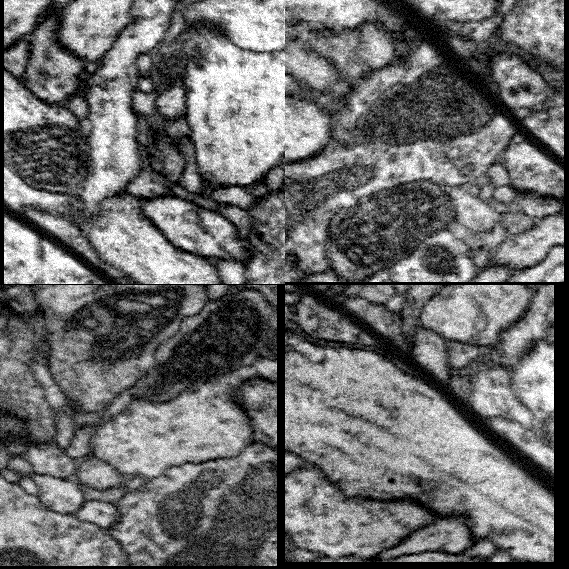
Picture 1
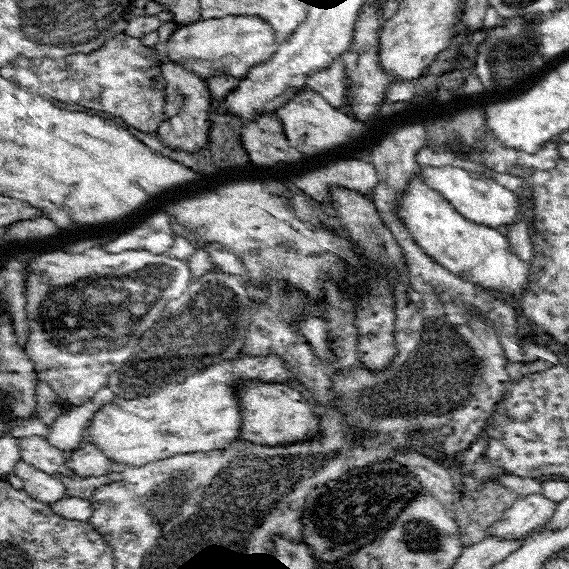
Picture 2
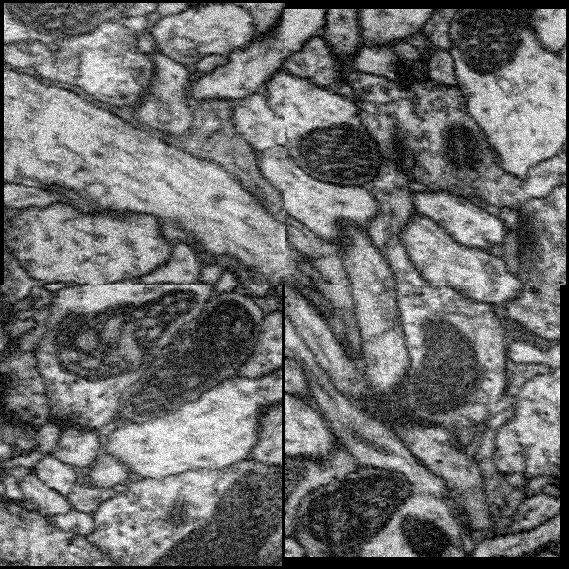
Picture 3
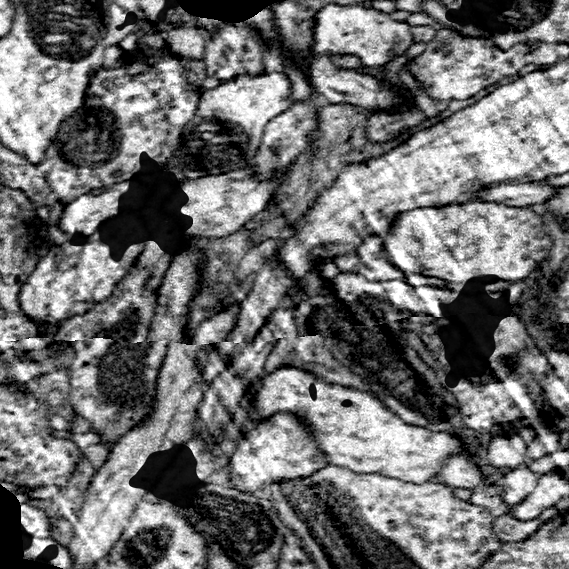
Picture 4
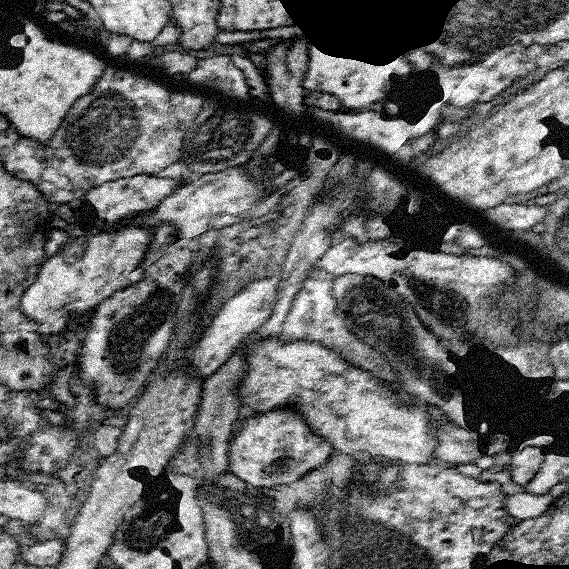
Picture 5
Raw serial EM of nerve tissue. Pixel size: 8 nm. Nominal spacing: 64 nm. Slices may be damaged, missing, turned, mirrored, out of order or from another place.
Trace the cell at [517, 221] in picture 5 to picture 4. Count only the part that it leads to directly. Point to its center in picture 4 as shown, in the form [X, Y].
[517, 196]

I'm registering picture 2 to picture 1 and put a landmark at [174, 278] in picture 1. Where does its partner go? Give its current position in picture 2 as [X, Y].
[469, 254]

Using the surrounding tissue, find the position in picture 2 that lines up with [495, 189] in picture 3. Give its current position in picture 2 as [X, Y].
[498, 161]

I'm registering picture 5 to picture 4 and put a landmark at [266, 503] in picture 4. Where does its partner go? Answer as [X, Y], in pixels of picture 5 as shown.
[268, 490]

